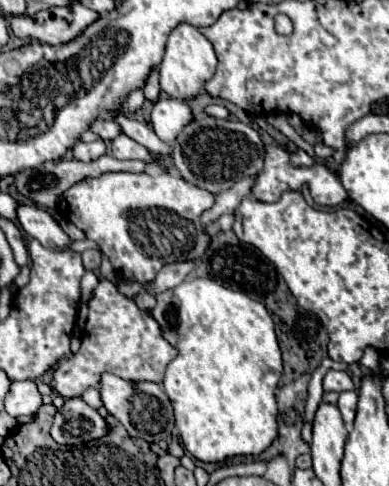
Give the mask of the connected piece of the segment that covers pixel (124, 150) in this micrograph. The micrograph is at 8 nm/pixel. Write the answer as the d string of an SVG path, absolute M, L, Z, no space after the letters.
M121 133L113 139L111 155L117 159L143 159L143 161L151 161L151 157L153 157L153 153L147 147L139 145L131 137L127 137L125 133Z

